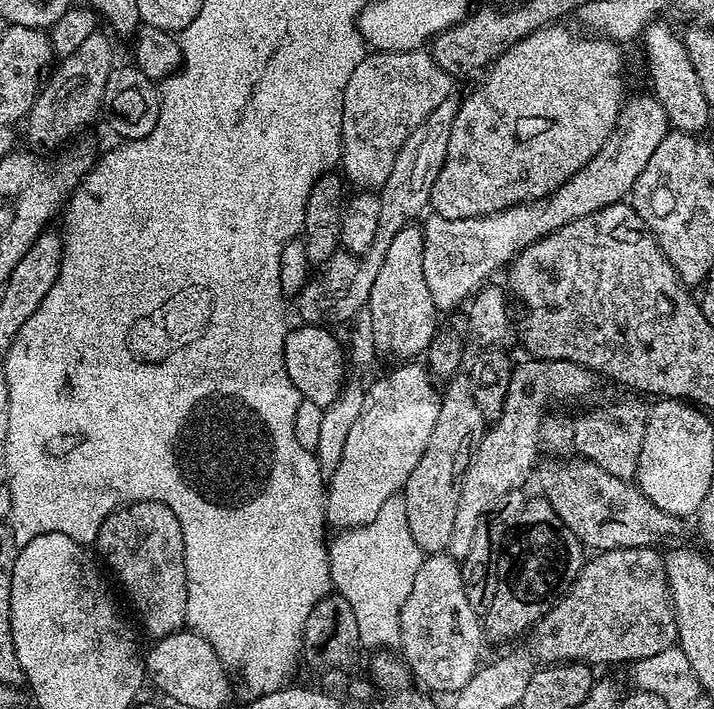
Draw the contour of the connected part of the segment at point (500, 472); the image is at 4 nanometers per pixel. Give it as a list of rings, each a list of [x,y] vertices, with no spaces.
[[[525,359],[525,364],[517,363],[512,369],[509,390],[506,393],[505,404],[502,406],[498,419],[491,421],[490,427],[476,443],[476,449],[472,451],[470,462],[460,479],[460,493],[458,494],[458,511],[454,513],[454,527],[450,533],[450,542],[446,549],[447,555],[453,556],[457,562],[463,562],[466,554],[470,554],[470,546],[474,543],[474,530],[478,530],[478,522],[489,511],[495,509],[500,501],[511,497],[515,488],[520,488],[528,479],[533,479],[534,469],[537,467],[536,447],[542,444],[540,428],[546,419],[547,410],[551,404],[559,400],[584,400],[596,388],[597,373],[580,364],[569,360],[537,360]]]

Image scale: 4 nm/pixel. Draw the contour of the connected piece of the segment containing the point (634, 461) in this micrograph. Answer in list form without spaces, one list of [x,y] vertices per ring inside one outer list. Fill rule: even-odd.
[[[612,400],[584,412],[574,420],[574,449],[583,459],[594,462],[614,478],[631,481],[638,470],[642,438],[648,421],[647,403],[640,400]]]

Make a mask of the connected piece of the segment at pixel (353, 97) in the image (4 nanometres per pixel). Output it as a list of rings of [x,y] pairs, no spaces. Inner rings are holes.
[[[369,51],[354,66],[342,102],[342,172],[356,190],[378,190],[394,170],[398,150],[438,105],[453,95],[454,77],[436,64],[431,51]]]

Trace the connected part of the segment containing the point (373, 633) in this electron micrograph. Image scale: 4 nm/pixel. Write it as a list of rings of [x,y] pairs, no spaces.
[[[397,494],[386,498],[386,503],[382,506],[382,510],[378,510],[378,514],[374,514],[374,518],[370,522],[366,522],[357,528],[346,528],[335,533],[336,537],[331,537],[328,544],[328,565],[330,566],[330,578],[332,579],[332,588],[335,595],[346,598],[346,602],[350,602],[350,607],[354,609],[354,619],[358,621],[358,634],[360,635],[360,643],[365,649],[369,650],[392,650],[399,645],[400,642],[400,619],[402,618],[402,606],[406,606],[406,597],[410,595],[410,589],[414,587],[414,574],[418,574],[418,566],[424,561],[425,553],[420,551],[418,542],[414,542],[414,534],[410,534],[410,522],[406,519],[406,502],[403,495]]]

